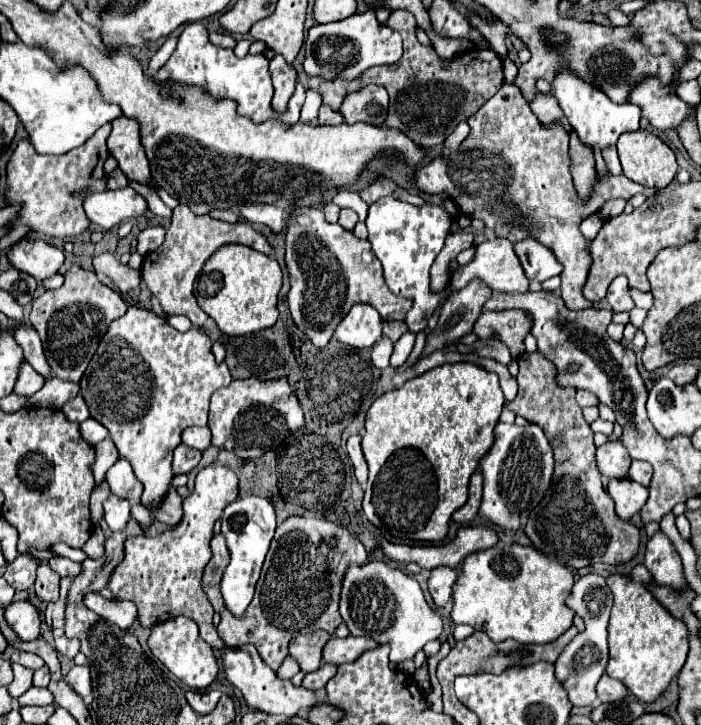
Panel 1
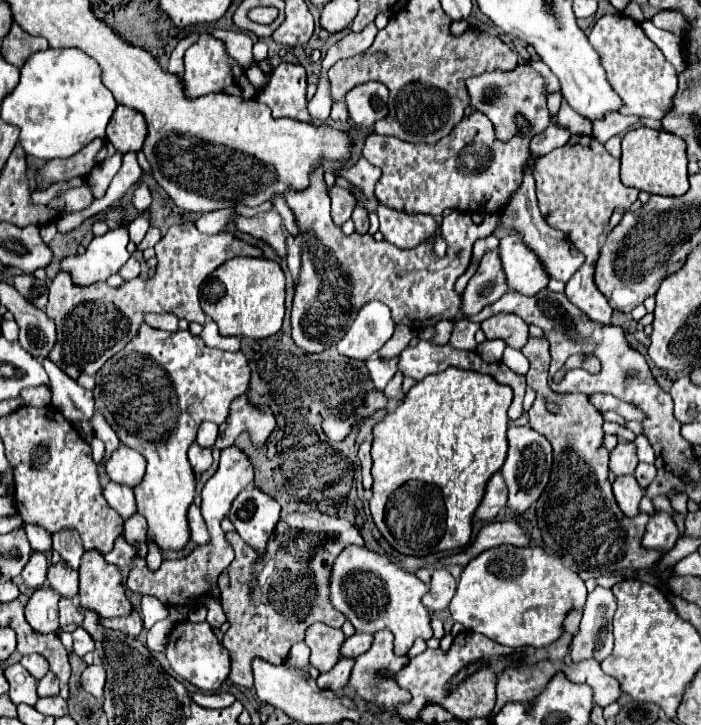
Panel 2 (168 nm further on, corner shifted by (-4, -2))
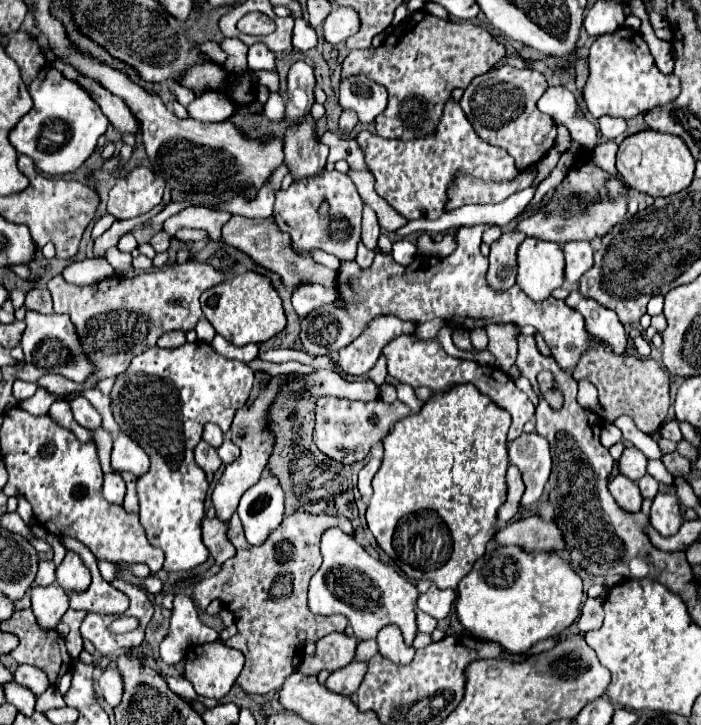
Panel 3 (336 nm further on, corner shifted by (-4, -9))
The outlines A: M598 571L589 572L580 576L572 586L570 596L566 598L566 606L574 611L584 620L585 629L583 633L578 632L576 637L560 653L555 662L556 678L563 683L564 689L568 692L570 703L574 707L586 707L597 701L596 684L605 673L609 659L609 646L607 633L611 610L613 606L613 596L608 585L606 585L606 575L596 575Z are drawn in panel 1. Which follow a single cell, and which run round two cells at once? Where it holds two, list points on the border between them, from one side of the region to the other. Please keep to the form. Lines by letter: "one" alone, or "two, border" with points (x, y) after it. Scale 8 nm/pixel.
A: one

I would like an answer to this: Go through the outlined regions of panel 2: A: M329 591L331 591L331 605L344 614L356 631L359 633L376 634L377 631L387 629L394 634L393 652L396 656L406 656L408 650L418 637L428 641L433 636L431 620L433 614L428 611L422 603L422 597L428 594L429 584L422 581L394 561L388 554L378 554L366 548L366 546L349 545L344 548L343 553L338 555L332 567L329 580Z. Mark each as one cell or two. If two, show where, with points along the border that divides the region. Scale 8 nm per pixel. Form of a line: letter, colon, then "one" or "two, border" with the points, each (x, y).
A: one

